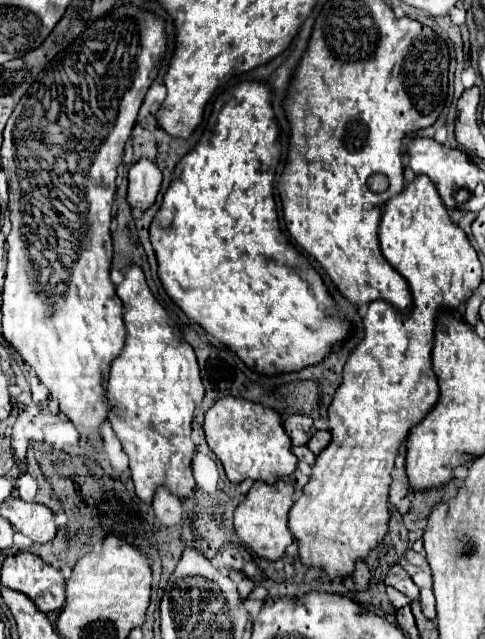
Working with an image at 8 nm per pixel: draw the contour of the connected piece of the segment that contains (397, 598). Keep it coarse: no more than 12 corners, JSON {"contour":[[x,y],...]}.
{"contour":[[387,588],[387,596],[395,610],[409,604],[409,598],[395,588]]}

